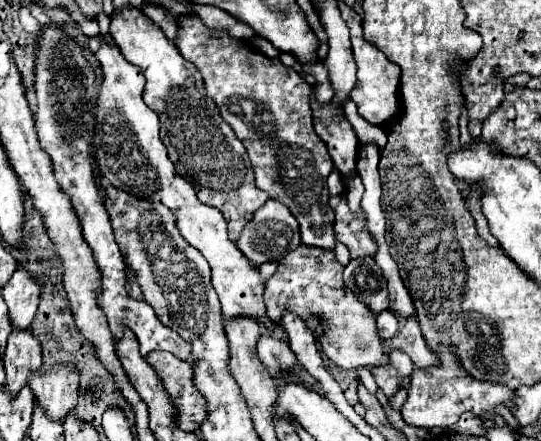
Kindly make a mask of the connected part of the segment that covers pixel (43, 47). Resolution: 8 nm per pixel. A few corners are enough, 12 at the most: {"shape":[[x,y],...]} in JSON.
{"shape":[[48,25],[36,39],[36,129],[102,271],[114,337],[142,357],[192,345],[126,293],[126,267],[94,183],[96,75]]}

